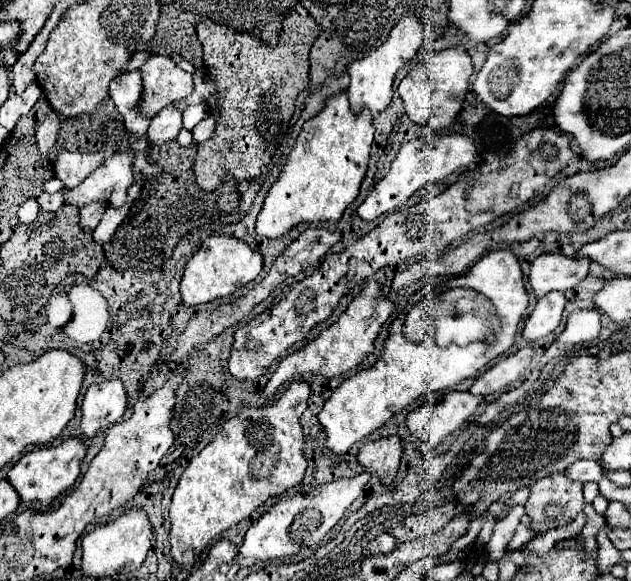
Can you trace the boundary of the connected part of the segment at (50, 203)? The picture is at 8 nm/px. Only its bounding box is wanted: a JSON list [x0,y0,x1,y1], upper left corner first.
[37,190,64,212]

